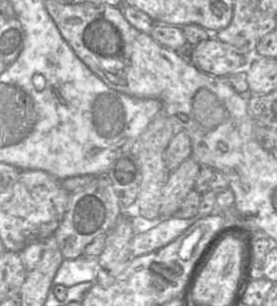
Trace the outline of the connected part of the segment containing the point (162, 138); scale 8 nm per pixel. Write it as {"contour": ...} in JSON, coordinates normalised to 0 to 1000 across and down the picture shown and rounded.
{"contour":[[[585,359],[534,405],[473,487],[473,500],[495,516],[509,556],[509,592],[495,650],[484,663],[498,667],[505,703],[531,716],[603,716],[578,712],[578,650],[617,562],[592,533],[588,497],[614,458],[657,425],[657,392],[635,379],[606,379]]]}

